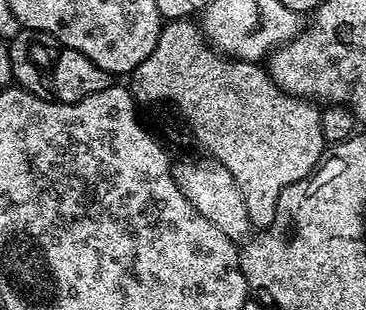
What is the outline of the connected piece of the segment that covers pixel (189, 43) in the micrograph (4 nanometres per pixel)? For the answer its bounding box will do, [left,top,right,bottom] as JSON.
[129,20,324,231]

